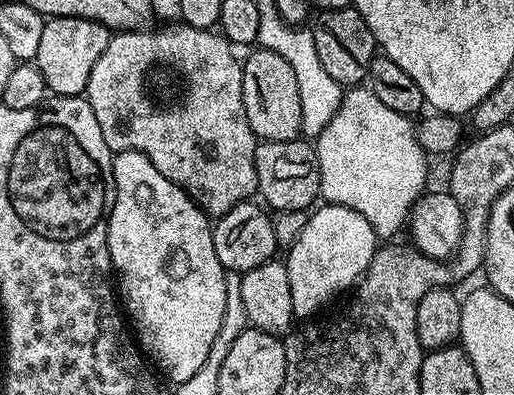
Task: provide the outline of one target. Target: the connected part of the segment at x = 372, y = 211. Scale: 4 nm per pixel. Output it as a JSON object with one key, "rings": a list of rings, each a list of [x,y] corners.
{"rings":[[[369,88],[347,89],[340,108],[336,108],[336,116],[318,134],[316,149],[323,203],[360,212],[379,239],[390,240],[401,228],[403,231],[415,202],[427,189],[428,161],[418,147],[415,123],[407,115],[392,112]]]}

